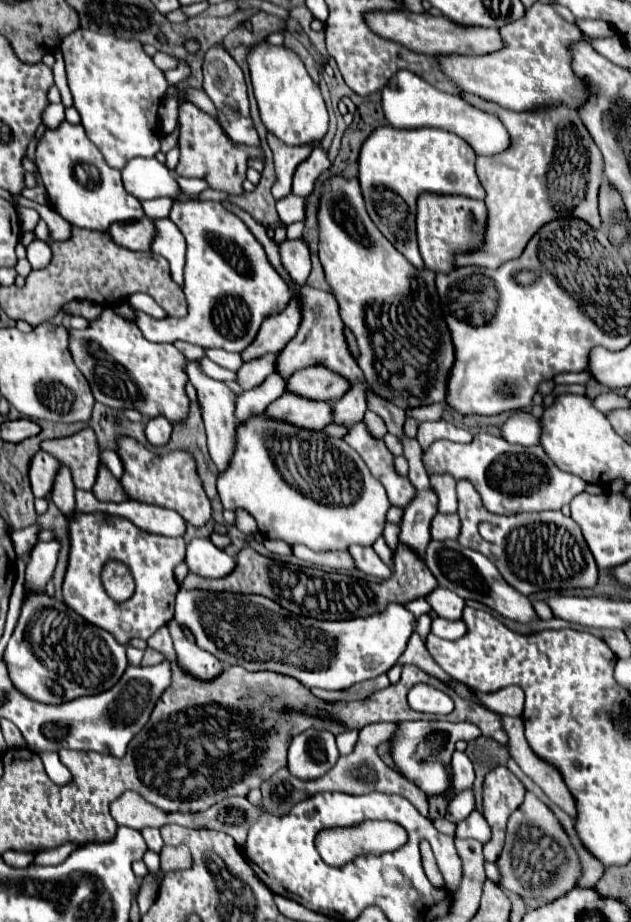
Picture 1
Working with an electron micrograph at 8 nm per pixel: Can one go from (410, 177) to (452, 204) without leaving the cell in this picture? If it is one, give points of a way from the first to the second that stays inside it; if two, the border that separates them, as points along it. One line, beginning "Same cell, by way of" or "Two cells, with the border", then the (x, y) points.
Two cells, with the border (424, 267), (416, 235), (417, 198), (420, 196), (420, 193), (427, 191), (446, 195), (465, 195), (472, 199), (484, 200)

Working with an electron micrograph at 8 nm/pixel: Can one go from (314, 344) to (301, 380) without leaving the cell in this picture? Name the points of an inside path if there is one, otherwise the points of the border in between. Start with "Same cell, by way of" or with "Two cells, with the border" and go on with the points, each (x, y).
Two cells, with the border (287, 380), (294, 374), (294, 371), (311, 366), (324, 366), (327, 367), (327, 370), (332, 370), (335, 371), (335, 374), (342, 375), (351, 384)

